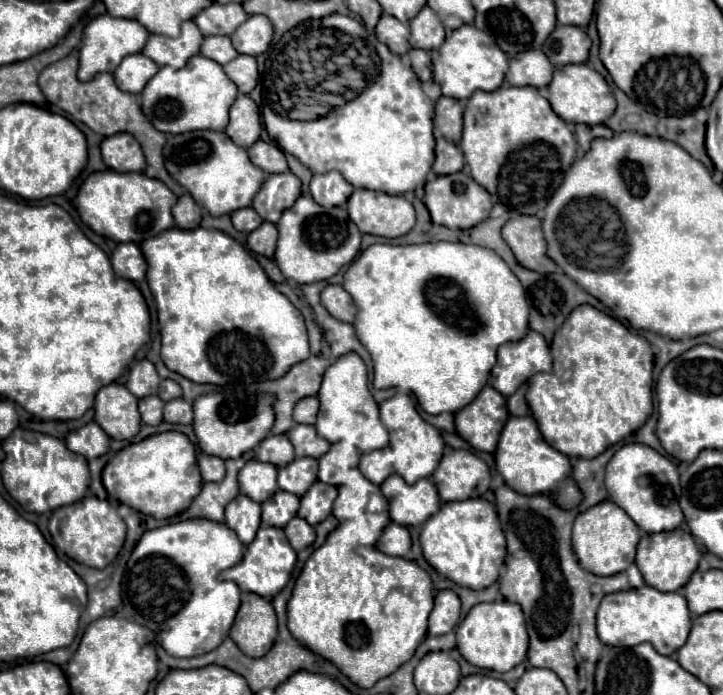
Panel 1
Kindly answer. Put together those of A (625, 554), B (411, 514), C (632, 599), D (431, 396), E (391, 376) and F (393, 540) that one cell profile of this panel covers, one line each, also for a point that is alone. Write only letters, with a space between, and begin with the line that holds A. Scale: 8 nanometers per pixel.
A
B
C
D E
F

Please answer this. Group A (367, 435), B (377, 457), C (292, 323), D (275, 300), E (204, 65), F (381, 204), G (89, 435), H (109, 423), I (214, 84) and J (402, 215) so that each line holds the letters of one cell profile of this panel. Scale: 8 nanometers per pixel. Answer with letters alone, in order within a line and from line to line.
A
B
C D
E I
F J
G
H

